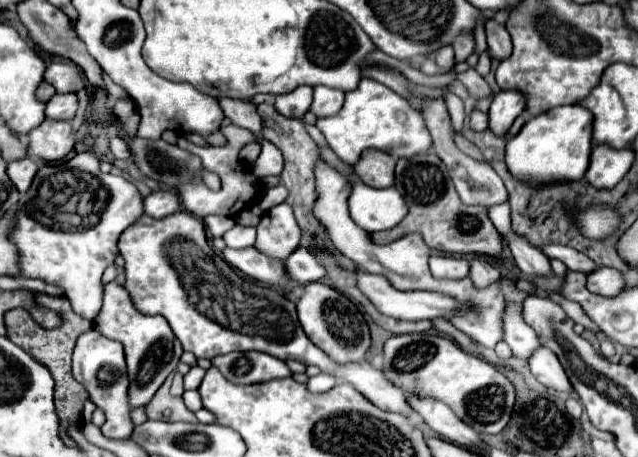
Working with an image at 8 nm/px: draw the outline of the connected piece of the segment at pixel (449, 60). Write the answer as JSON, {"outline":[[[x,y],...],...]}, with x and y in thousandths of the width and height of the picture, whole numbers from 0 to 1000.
{"outline":[[[708,101],[705,105],[690,105],[687,118],[680,123],[680,136],[693,149],[693,158],[705,158],[712,144],[712,114]]]}

